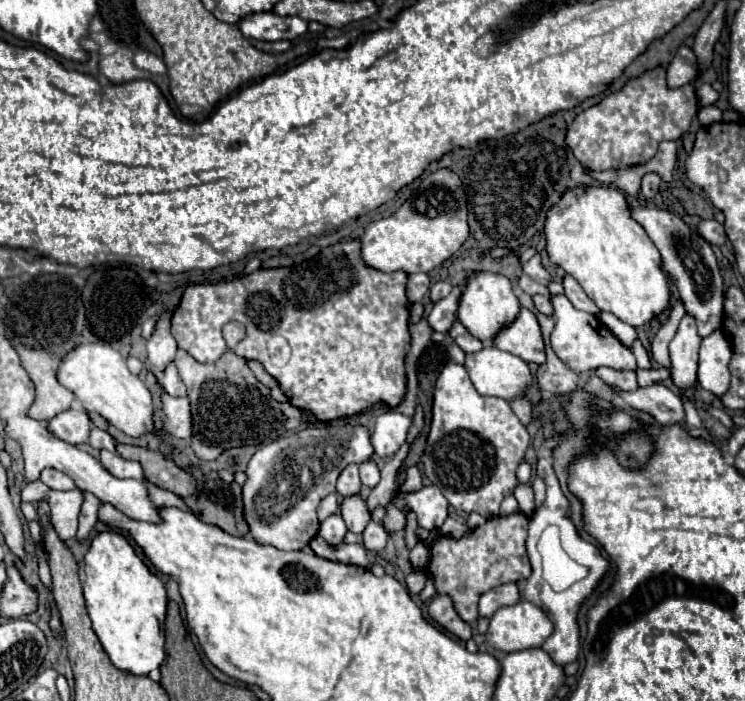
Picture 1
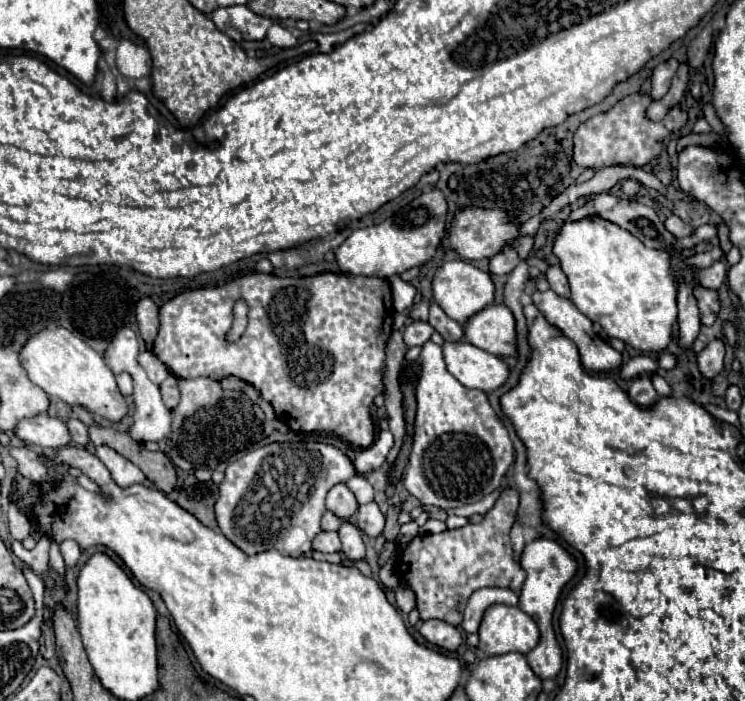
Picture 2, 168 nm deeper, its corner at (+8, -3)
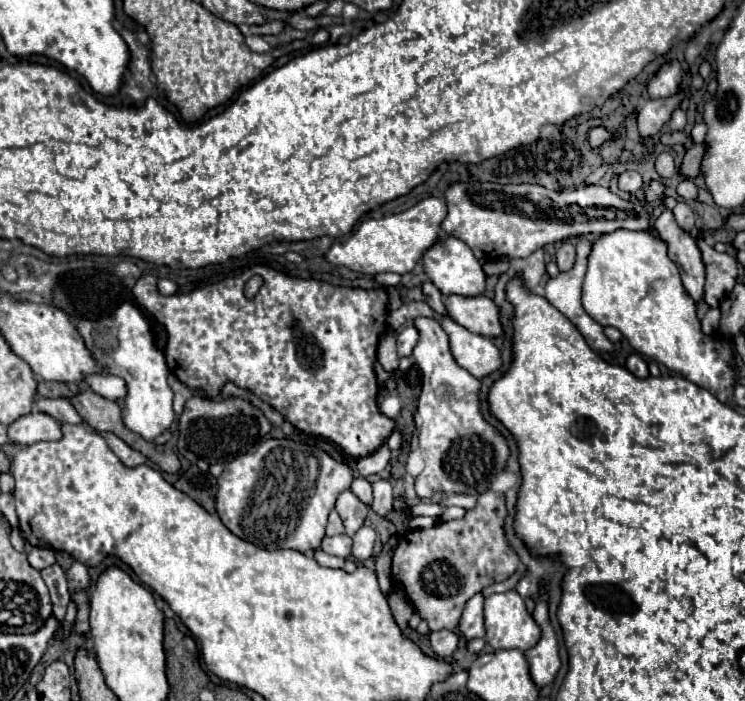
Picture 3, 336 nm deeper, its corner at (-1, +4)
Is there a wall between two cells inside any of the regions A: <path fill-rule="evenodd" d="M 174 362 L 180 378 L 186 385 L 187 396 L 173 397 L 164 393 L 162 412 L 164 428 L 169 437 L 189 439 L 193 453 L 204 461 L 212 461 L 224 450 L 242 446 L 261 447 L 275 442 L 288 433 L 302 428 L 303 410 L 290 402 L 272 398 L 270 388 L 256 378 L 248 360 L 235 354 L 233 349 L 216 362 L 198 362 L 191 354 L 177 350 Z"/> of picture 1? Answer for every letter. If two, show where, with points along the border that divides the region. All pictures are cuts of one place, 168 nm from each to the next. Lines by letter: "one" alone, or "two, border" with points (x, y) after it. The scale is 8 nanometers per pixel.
A: two, border (187, 396), (192, 419), (190, 439)

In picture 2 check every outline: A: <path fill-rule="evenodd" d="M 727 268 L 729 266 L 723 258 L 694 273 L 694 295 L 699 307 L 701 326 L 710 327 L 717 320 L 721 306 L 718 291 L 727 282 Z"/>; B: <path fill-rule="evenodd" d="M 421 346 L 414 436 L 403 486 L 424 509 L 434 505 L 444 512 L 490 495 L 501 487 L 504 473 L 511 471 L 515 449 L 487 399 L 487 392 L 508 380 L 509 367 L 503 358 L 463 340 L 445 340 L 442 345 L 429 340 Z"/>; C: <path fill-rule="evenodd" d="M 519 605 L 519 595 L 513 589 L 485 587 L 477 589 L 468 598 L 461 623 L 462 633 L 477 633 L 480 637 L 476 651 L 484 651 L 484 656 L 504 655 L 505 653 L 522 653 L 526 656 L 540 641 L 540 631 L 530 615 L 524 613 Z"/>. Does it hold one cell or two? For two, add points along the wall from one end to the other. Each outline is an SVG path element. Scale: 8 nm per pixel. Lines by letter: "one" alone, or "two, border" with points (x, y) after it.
A: two, border (694, 280), (702, 286), (717, 292)
B: two, border (441, 345), (443, 361), (447, 369), (469, 388), (478, 388), (486, 392)
C: two, border (516, 606), (501, 602), (492, 604), (483, 613), (477, 632)

